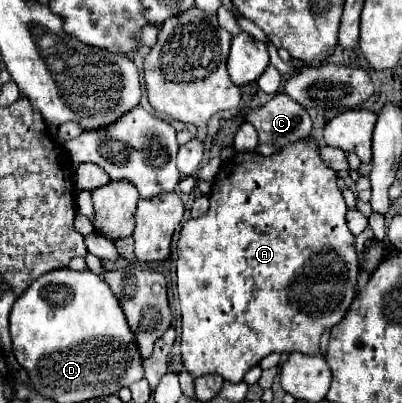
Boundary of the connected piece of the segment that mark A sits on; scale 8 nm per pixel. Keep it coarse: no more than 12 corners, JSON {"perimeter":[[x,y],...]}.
{"perimeter":[[314,137],[234,153],[176,243],[184,367],[318,351],[358,253]]}

